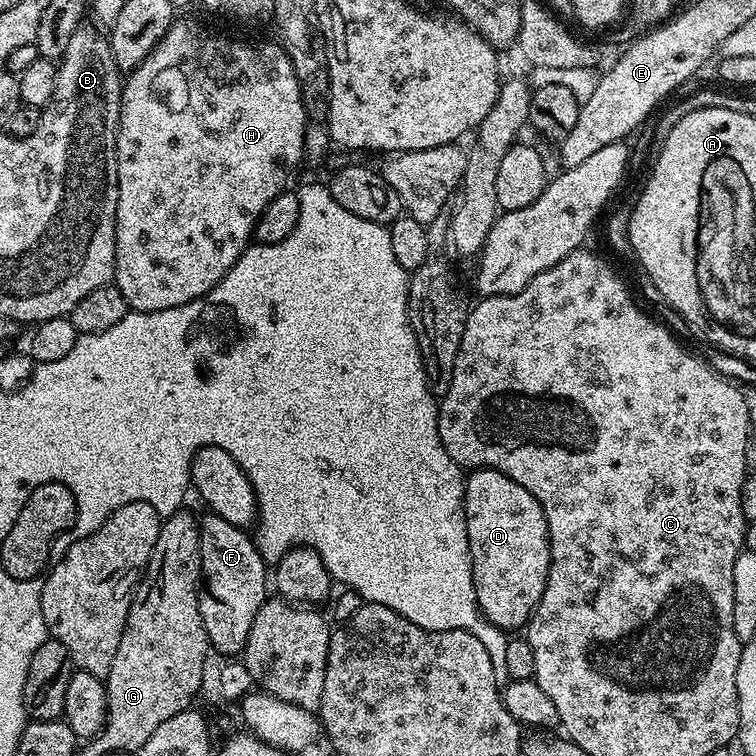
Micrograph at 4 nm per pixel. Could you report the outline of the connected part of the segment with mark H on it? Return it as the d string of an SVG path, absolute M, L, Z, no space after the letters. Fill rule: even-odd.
M177 19L152 53L132 72L127 73L120 93L120 126L116 129L118 166L118 210L116 211L116 275L114 283L133 312L157 312L199 300L236 265L254 236L256 220L279 192L285 191L288 171L305 159L304 129L306 113L294 66L279 43L251 44L231 40L203 28L196 20Z

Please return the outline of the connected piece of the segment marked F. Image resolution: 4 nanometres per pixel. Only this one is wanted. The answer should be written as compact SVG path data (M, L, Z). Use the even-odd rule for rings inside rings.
M204 514L200 521L200 570L202 591L200 613L208 643L213 649L228 654L243 653L248 644L254 614L263 606L264 568L266 562L256 548L255 539L245 529L226 522L226 518Z

